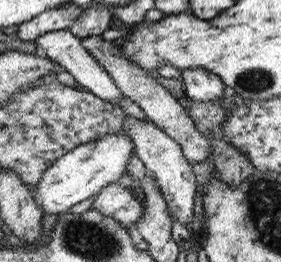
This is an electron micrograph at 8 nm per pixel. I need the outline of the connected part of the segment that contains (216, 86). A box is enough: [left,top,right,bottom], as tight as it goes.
[182,68,225,102]

